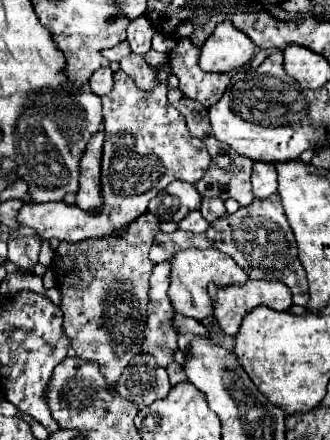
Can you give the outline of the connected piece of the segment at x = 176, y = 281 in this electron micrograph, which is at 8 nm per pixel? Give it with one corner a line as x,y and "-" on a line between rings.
214,248
180,250
172,256
170,264
172,264
172,274
170,274
172,282
170,282
170,290
168,290
170,304
182,316
194,318
198,322
212,316
212,302
210,302
208,292
206,292
210,282
216,286
230,286
230,284
244,284
248,280
246,272
230,256
224,256
224,252
216,252

